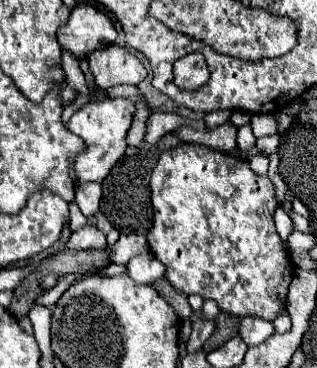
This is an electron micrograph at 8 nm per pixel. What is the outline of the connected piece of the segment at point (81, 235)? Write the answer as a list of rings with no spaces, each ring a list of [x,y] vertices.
[[[86,224],[84,228],[72,232],[70,240],[66,242],[64,248],[106,248],[106,234],[102,230],[98,230],[96,226]]]

